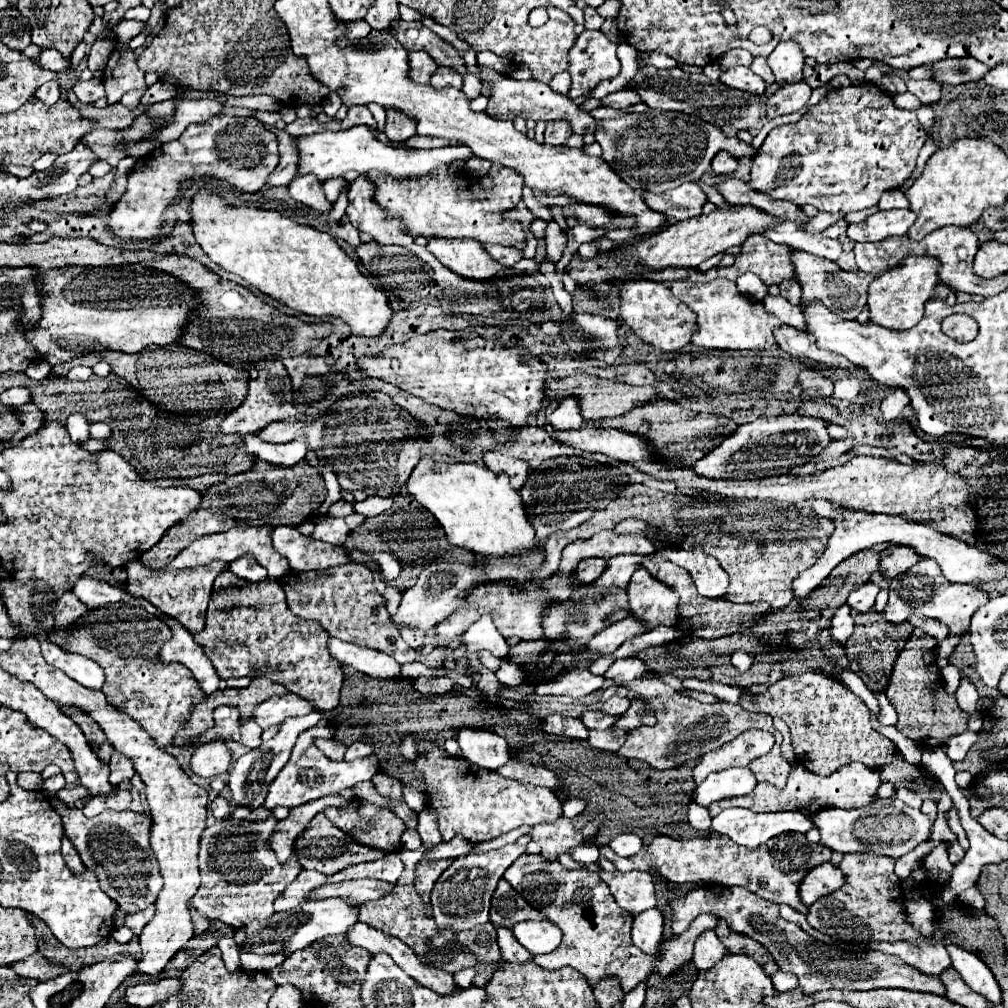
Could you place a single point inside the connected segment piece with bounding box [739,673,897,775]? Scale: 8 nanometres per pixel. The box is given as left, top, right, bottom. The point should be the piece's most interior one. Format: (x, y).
(829, 724)

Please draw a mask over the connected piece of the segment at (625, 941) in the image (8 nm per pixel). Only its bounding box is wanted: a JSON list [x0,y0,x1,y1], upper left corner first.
[505,855,717,991]

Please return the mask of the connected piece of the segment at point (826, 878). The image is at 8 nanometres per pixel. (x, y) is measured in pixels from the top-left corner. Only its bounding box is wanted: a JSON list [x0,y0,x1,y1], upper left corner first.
[801,863,845,907]

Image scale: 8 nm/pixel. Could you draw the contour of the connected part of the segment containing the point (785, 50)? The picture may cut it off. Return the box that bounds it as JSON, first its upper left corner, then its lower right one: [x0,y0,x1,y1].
[765,41,805,95]

